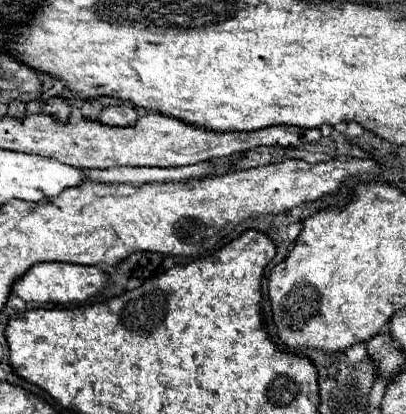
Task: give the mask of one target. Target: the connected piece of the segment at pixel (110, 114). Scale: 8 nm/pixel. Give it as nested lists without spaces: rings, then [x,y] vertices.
[[[110,105],[104,107],[98,115],[98,121],[102,121],[104,125],[118,125],[118,127],[134,125],[136,119],[138,119],[138,111],[132,105]]]

